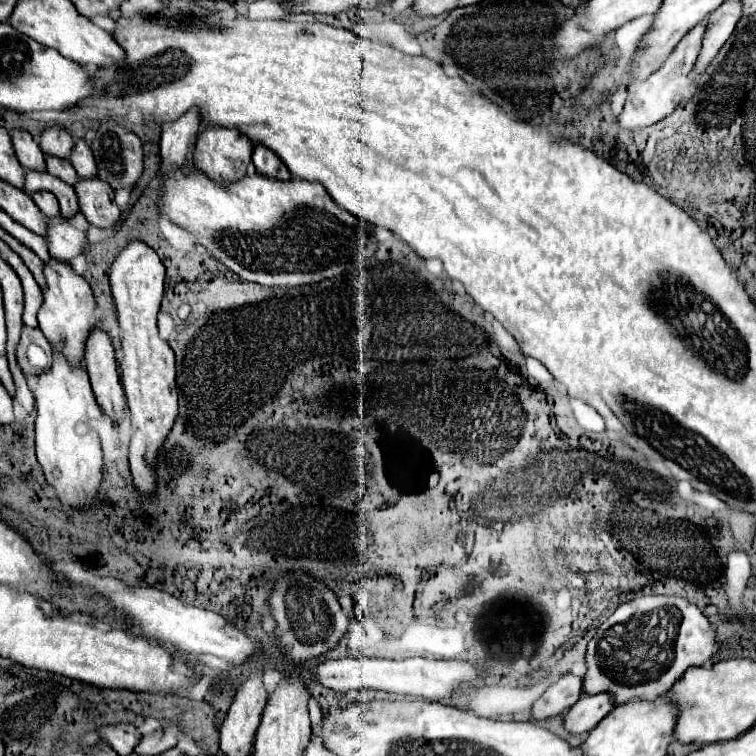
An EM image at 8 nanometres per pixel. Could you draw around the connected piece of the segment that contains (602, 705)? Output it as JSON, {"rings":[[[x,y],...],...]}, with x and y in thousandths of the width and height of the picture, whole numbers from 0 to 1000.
{"rings":[[[771,917],[769,925],[753,938],[753,943],[745,951],[747,967],[769,972],[782,967],[803,943],[808,943],[811,930],[808,919],[792,917],[792,919],[776,919]]]}

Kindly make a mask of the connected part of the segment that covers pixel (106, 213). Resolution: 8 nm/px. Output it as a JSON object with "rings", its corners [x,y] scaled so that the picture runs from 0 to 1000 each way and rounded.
{"rings":[[[107,237],[99,245],[99,253],[104,261],[107,282],[120,298],[142,303],[157,295],[160,279],[152,269],[152,255],[144,242],[134,237]]]}

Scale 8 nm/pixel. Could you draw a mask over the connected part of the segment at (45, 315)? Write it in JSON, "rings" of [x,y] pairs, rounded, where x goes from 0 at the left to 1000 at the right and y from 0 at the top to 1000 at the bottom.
{"rings":[[[67,343],[60,351],[60,369],[62,369],[62,385],[57,388],[60,398],[52,411],[52,435],[65,448],[70,459],[81,456],[81,467],[89,472],[94,483],[110,483],[112,480],[112,454],[118,438],[131,433],[131,425],[126,419],[126,393],[118,380],[118,374],[97,361],[97,356],[81,345]]]}

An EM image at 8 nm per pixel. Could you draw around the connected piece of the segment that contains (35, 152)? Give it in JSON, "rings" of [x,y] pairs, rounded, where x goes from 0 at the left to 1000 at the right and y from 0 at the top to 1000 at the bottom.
{"rings":[[[17,173],[15,179],[20,205],[28,216],[28,221],[41,226],[60,226],[60,208],[52,192],[44,187],[44,181],[36,173]]]}

